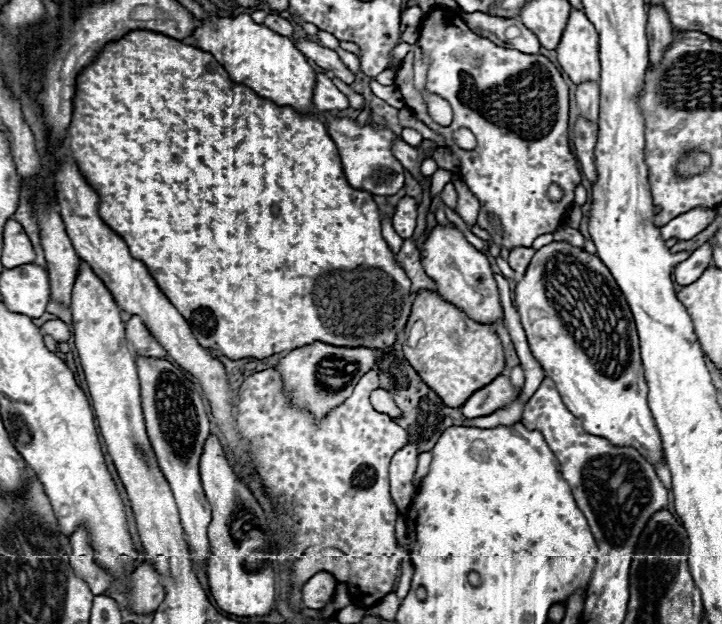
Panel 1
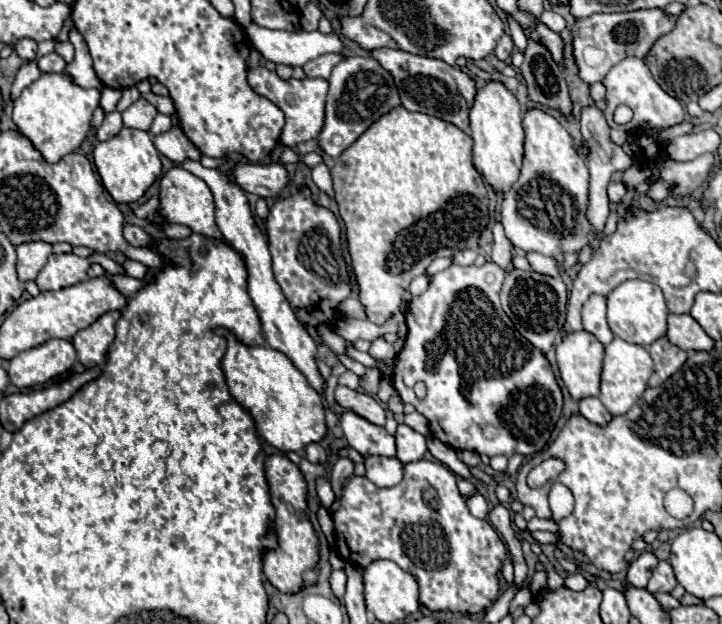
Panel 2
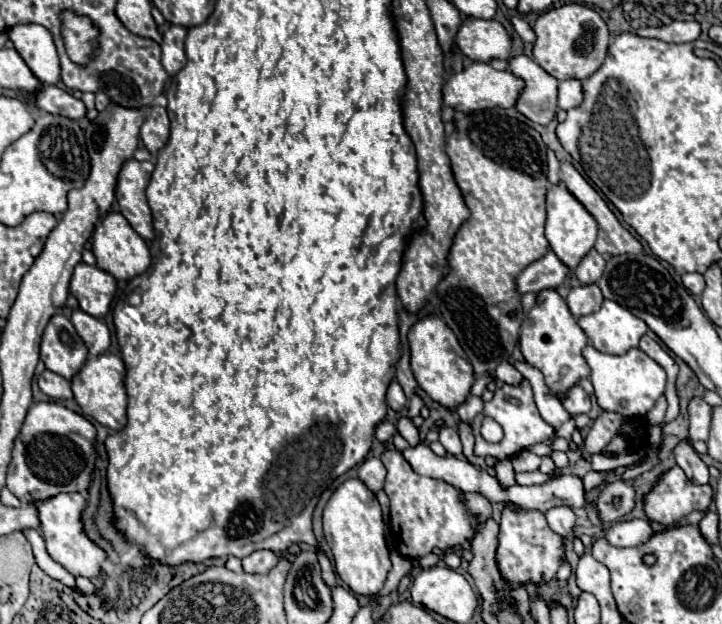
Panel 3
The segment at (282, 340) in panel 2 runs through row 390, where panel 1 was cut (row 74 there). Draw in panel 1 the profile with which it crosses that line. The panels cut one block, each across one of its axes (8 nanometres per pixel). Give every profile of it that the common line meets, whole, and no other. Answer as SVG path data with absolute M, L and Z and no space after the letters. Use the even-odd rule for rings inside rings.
M318 74L316 88L314 88L314 108L318 112L346 110L346 108L350 108L350 102L348 102L348 96L342 94L330 78L326 78L324 74Z

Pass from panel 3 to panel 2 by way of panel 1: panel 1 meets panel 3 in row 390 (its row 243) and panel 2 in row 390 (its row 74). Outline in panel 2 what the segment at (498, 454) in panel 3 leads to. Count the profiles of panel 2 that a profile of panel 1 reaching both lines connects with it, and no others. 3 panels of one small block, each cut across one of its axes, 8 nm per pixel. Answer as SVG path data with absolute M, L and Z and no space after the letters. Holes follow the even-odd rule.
M486 262L484 266L448 266L438 272L430 288L408 306L408 336L404 350L396 358L392 384L404 402L412 404L428 418L432 436L446 446L510 458L512 454L530 456L546 448L562 414L564 402L562 390L546 356L520 332L516 332L512 320L500 308L498 294L506 274L508 272L494 262ZM416 382L424 382L428 388L428 396L424 400L418 400L414 394Z

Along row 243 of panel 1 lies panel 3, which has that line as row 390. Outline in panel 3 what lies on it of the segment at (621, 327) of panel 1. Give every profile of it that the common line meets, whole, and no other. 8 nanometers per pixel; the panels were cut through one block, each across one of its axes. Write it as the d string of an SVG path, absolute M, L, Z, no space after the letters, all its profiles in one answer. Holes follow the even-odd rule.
M554 288L540 290L534 308L526 314L520 328L520 350L524 354L524 360L544 374L544 380L552 394L562 396L582 376L588 376L588 364L582 356L582 348L586 344L588 338L578 326L576 318L570 314L564 298Z

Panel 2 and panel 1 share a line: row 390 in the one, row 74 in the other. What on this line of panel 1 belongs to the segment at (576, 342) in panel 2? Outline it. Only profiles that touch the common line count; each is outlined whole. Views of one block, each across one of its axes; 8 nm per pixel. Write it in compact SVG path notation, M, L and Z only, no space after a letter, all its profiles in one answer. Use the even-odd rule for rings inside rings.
M570 10L570 18L556 52L560 68L572 78L574 84L600 78L598 32L582 10Z

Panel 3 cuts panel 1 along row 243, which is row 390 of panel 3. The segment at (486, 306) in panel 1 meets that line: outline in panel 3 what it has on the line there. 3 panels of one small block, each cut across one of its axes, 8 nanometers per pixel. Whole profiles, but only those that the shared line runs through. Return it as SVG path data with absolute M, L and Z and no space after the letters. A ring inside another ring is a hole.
M430 314L418 320L410 328L408 346L410 346L410 366L414 372L414 378L418 380L418 386L438 404L450 410L456 410L456 406L460 406L470 392L470 386L474 382L474 372L454 332L444 324L440 316Z

